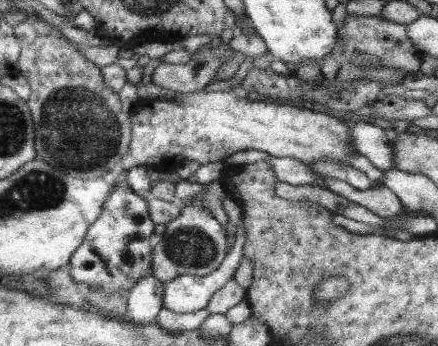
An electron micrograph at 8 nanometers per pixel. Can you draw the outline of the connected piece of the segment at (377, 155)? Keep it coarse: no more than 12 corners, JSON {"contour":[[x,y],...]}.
{"contour":[[350,123],[357,152],[378,170],[395,168],[396,131]]}

